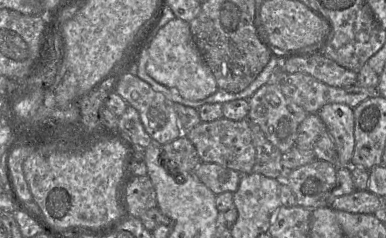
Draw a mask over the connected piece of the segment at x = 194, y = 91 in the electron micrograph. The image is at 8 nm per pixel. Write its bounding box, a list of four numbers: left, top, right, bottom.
[146,18,218,101]

